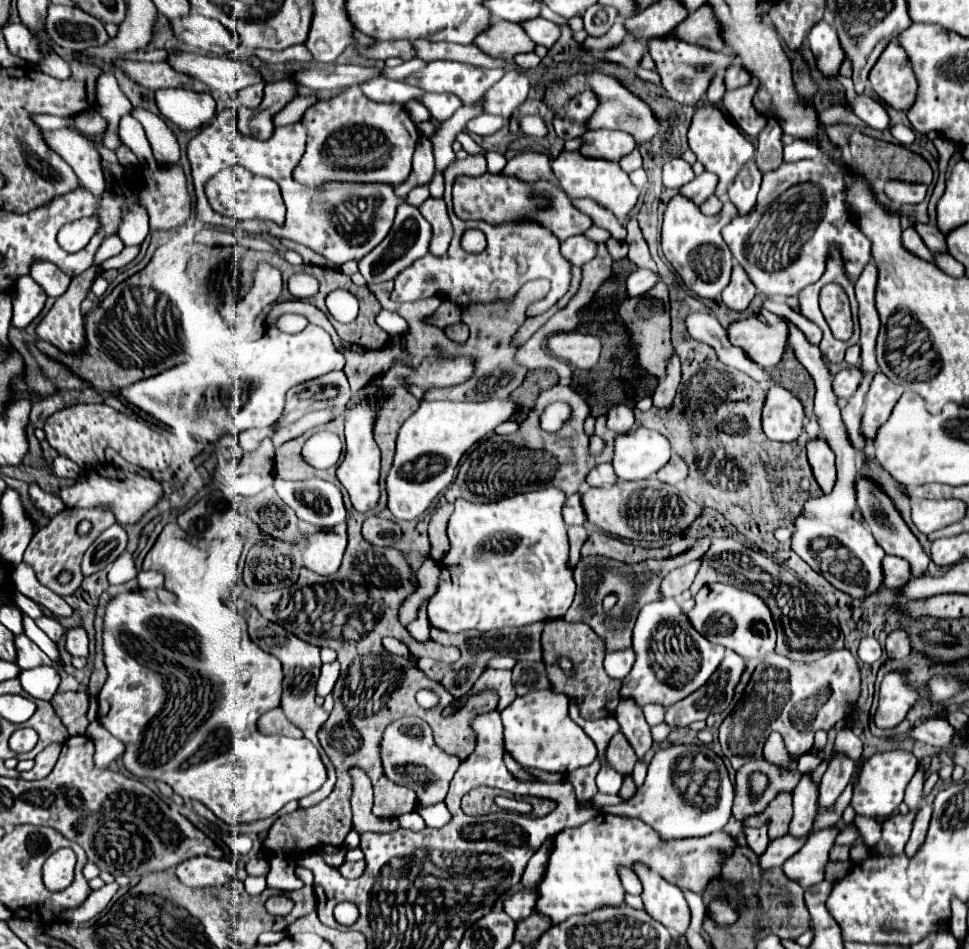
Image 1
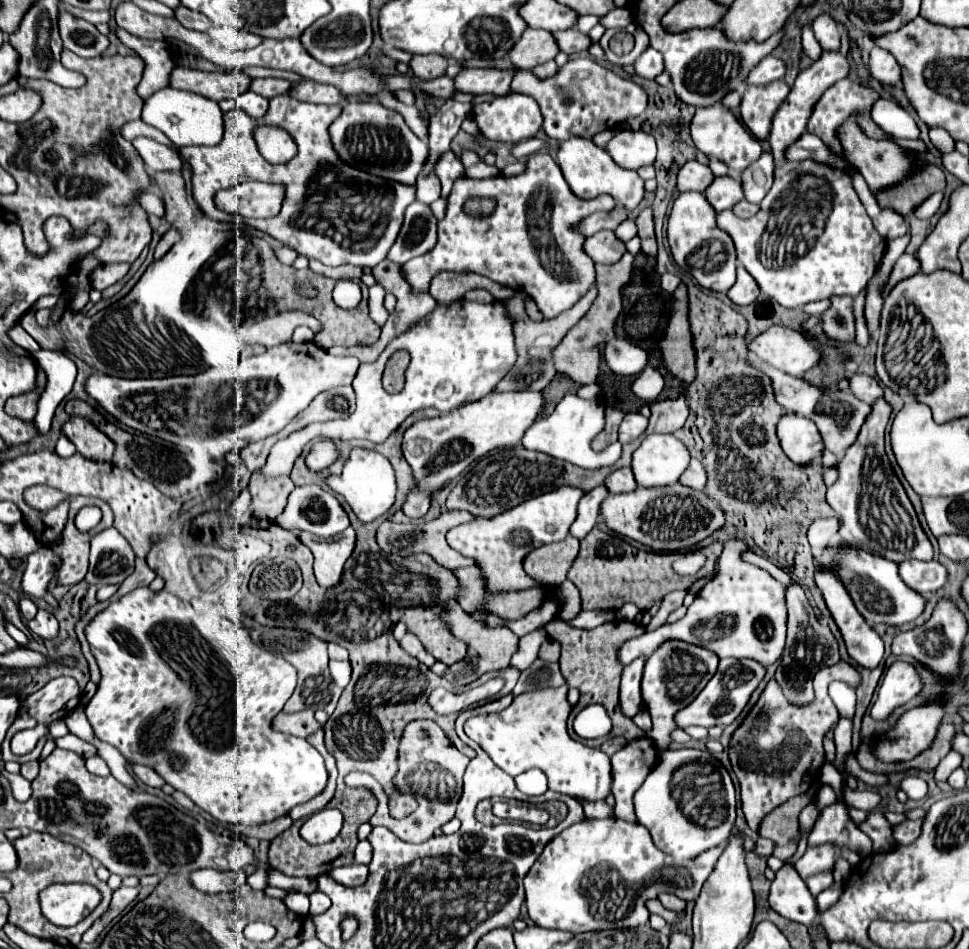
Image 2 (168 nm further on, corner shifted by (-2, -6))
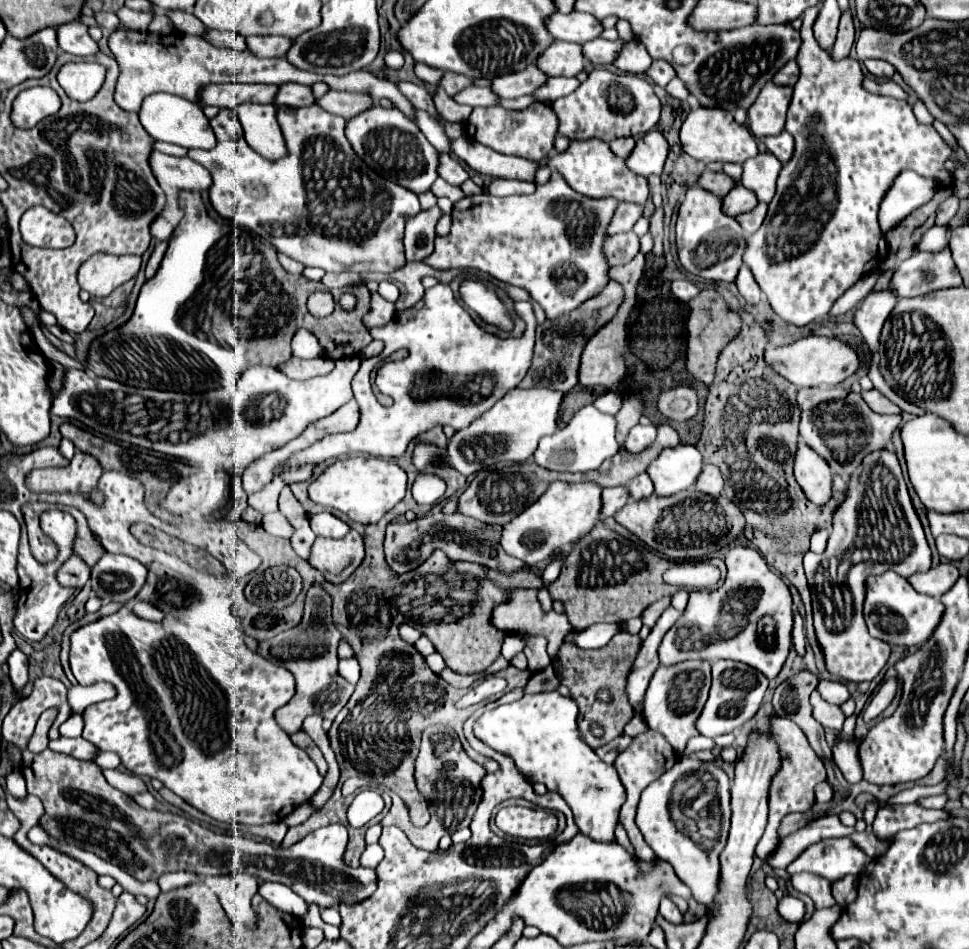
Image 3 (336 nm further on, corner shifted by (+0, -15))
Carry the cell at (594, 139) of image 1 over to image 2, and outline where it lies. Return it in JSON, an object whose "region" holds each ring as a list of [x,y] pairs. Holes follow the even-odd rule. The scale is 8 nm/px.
{"region":[[[619,131],[607,145],[609,155],[625,169],[639,169],[643,165],[653,165],[657,147],[655,137],[645,131]]]}

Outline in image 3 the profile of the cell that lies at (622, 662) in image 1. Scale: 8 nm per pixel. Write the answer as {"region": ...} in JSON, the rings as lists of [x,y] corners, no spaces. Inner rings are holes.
{"region":[[[733,546],[733,548],[729,548],[729,550],[725,552],[725,564],[727,564],[727,578],[725,578],[725,584],[723,584],[719,590],[697,590],[697,592],[691,592],[691,594],[689,594],[689,604],[687,604],[683,616],[673,624],[673,628],[665,634],[665,638],[663,638],[661,646],[659,646],[659,660],[661,660],[663,666],[671,666],[671,664],[677,664],[677,662],[683,662],[683,660],[693,660],[693,658],[709,660],[709,662],[715,662],[715,660],[735,660],[735,662],[743,662],[743,664],[749,664],[749,666],[757,668],[759,672],[763,672],[763,674],[771,680],[771,678],[775,678],[775,676],[779,674],[779,670],[781,670],[781,666],[783,666],[783,662],[785,662],[785,658],[787,658],[787,654],[789,654],[791,626],[793,626],[793,602],[791,602],[789,588],[783,584],[783,580],[781,580],[777,574],[773,574],[773,572],[769,570],[769,566],[767,566],[765,560],[761,558],[761,554],[759,554],[757,550],[753,550],[753,548],[747,548],[747,546]],[[749,588],[757,588],[757,590],[761,592],[761,594],[757,594],[757,598],[753,600],[753,604],[747,604],[747,602],[745,602]],[[731,598],[739,598],[739,600],[731,600]],[[729,600],[731,600],[731,604],[733,604],[733,602],[739,602],[739,604],[727,606],[727,608],[731,608],[731,610],[723,610],[725,604],[729,604]]]}

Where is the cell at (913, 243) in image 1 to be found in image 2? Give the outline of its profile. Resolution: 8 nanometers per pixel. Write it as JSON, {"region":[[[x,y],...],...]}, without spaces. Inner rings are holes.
{"region":[[[905,253],[905,255],[901,255],[899,257],[899,261],[895,263],[895,267],[893,267],[893,271],[891,271],[891,275],[889,275],[889,285],[885,285],[883,287],[883,297],[887,297],[889,295],[889,291],[891,291],[891,287],[893,285],[897,285],[897,281],[901,281],[901,279],[907,279],[907,277],[911,277],[911,275],[915,275],[917,273],[917,259],[915,259],[915,253],[913,255],[909,255],[909,253]]]}

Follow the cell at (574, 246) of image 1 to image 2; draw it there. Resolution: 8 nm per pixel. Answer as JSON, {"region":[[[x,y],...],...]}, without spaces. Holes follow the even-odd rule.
{"region":[[[599,231],[585,241],[585,251],[589,251],[595,263],[617,263],[625,255],[625,241],[621,241],[613,231]]]}

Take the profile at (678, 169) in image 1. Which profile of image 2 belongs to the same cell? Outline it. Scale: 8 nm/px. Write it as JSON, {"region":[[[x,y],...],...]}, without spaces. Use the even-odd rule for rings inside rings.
{"region":[[[689,161],[679,169],[677,187],[679,191],[705,191],[713,183],[715,175],[699,161]]]}

